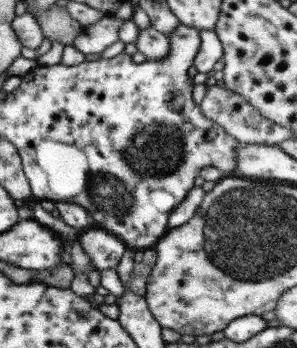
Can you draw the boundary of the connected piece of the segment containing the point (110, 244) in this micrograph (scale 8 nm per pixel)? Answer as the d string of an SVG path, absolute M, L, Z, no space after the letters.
M98 227L87 229L78 242L96 270L115 268L127 250L116 236Z

